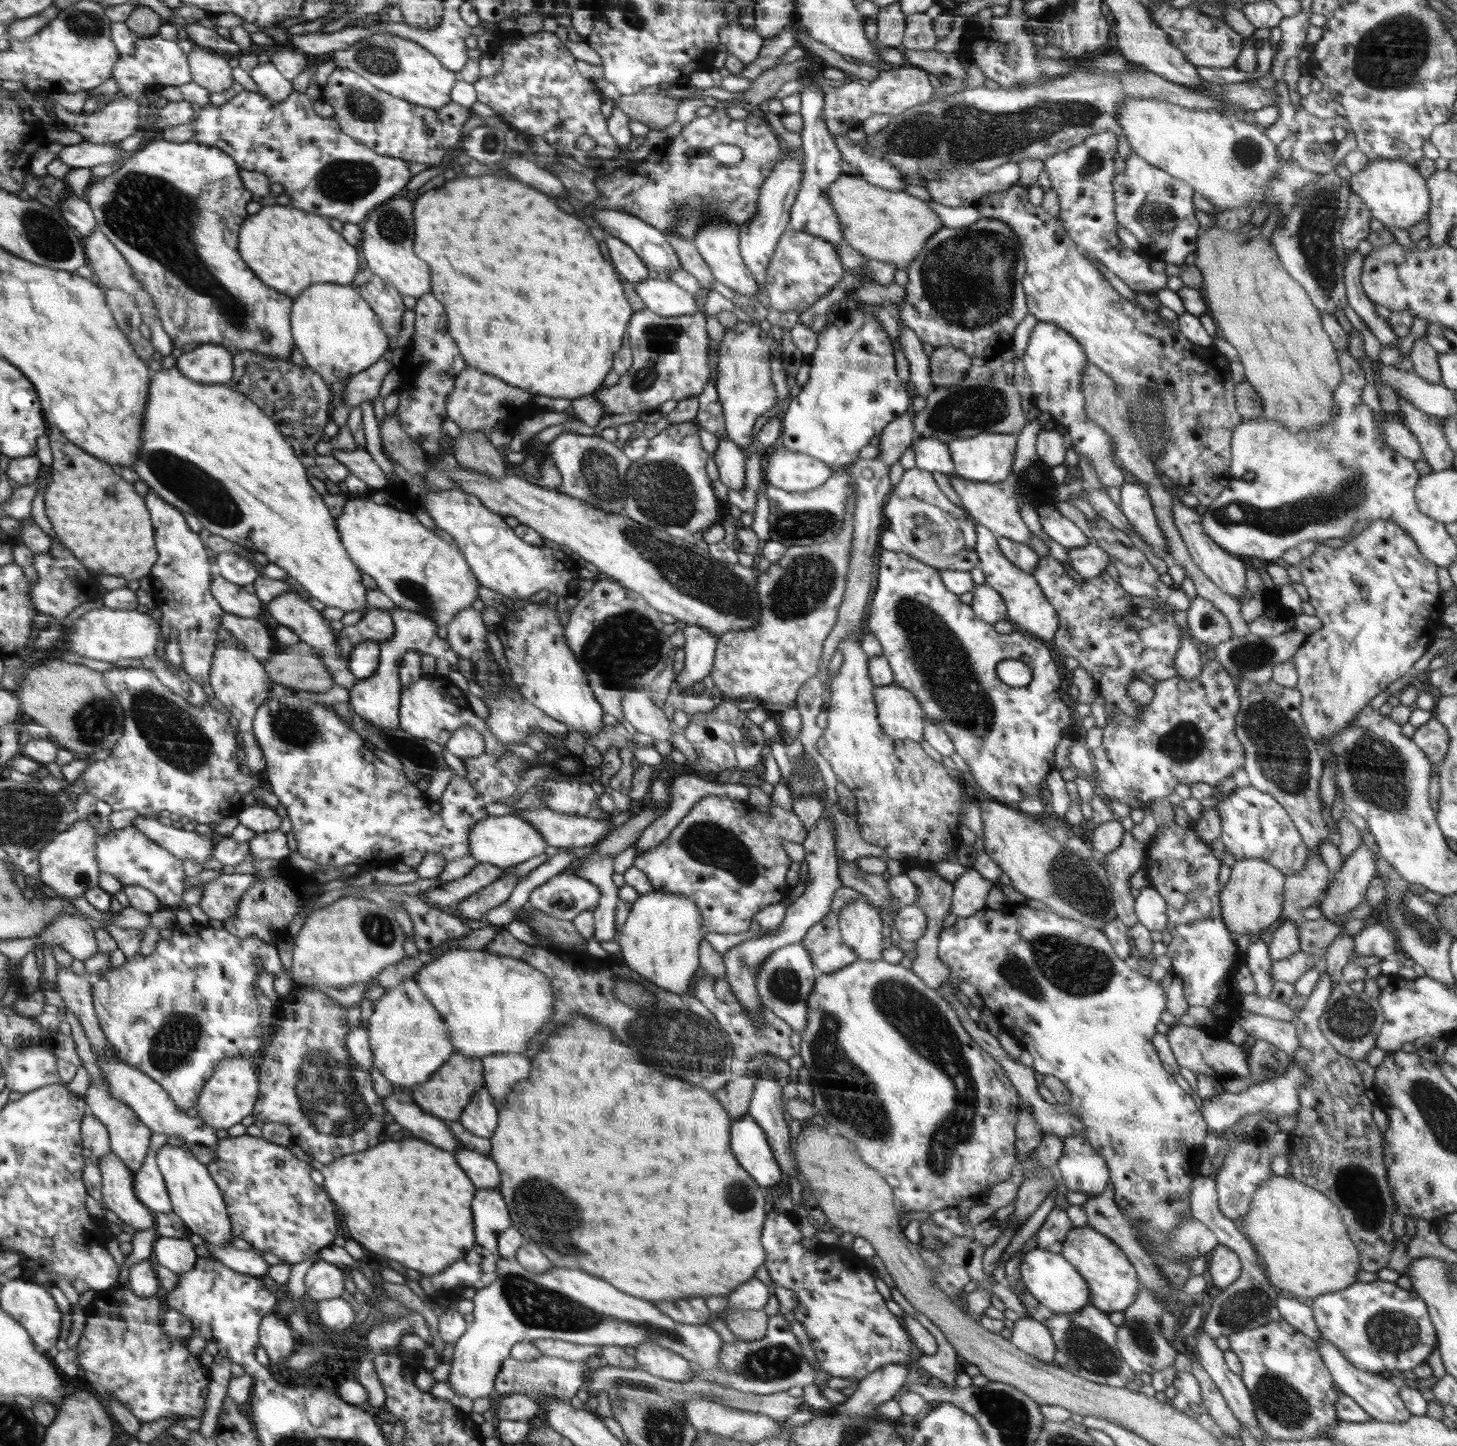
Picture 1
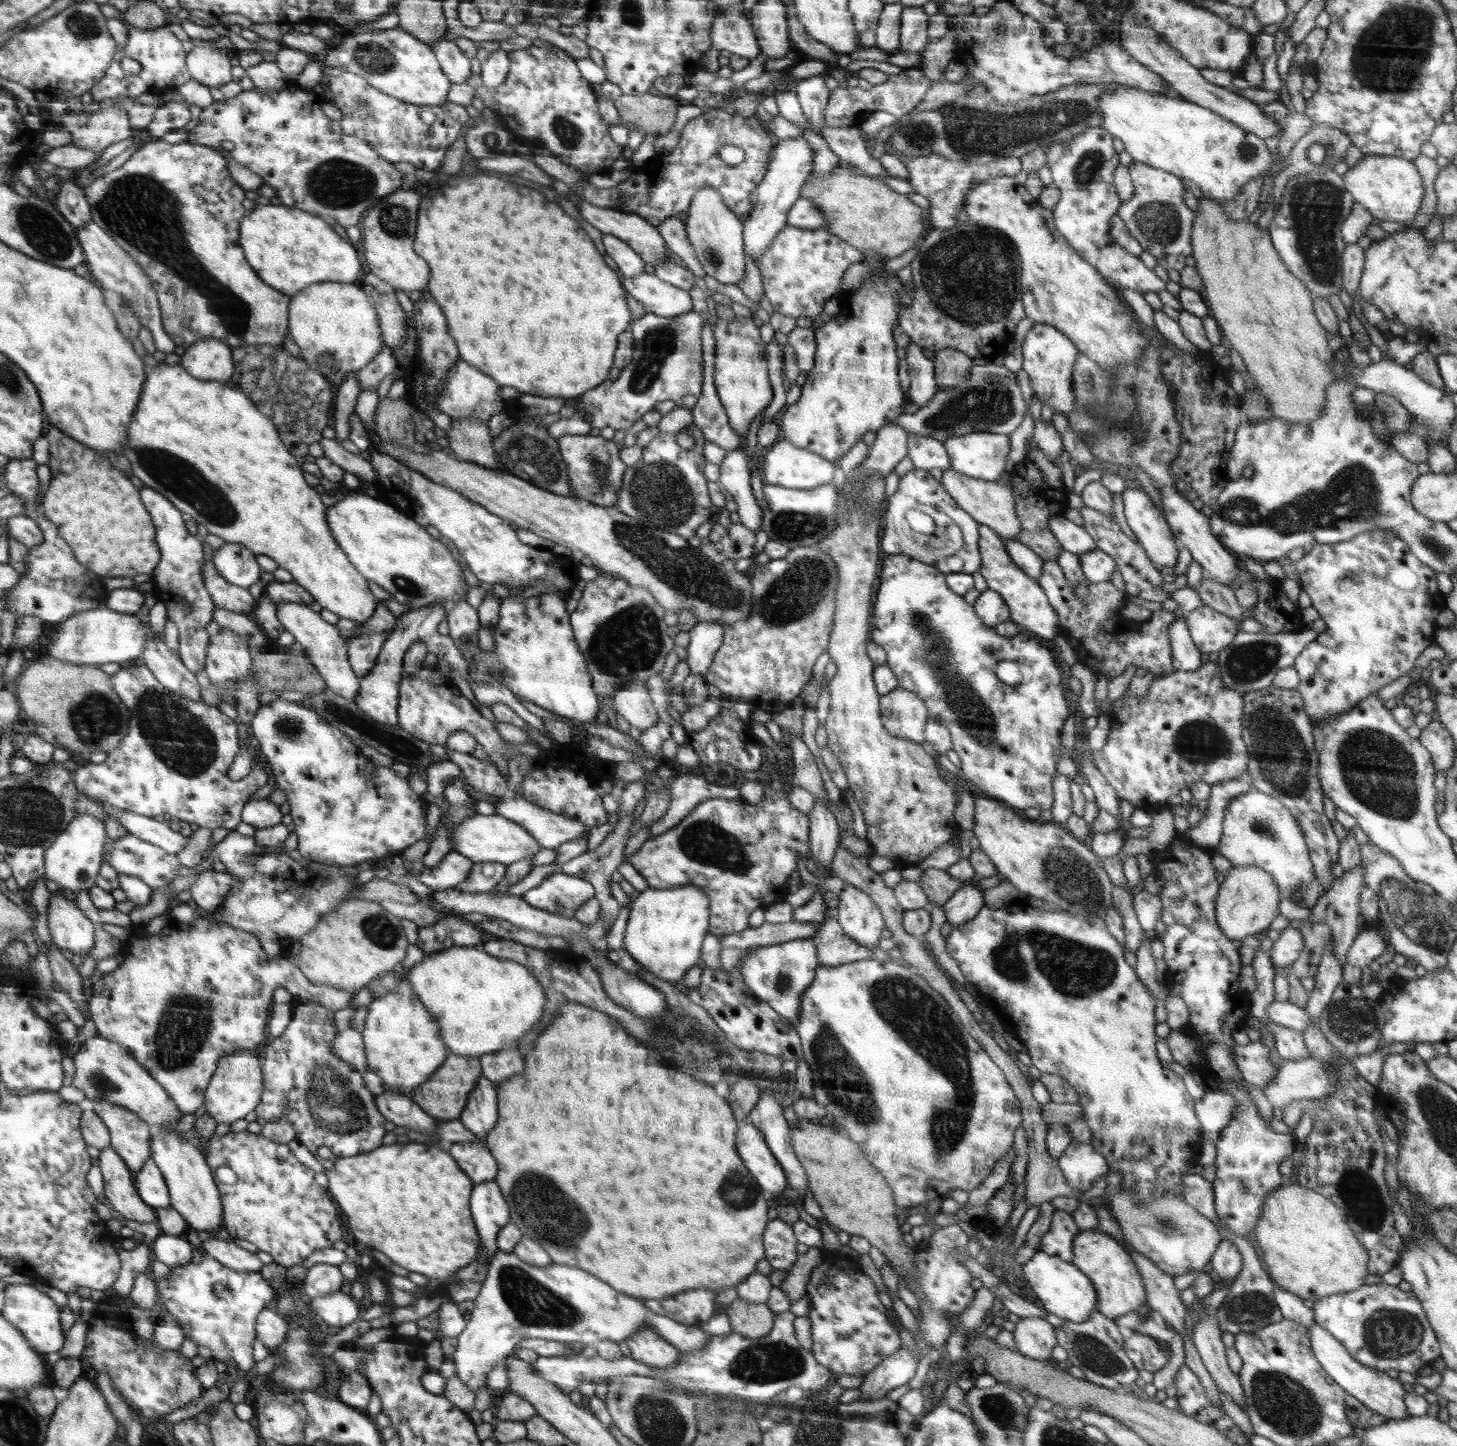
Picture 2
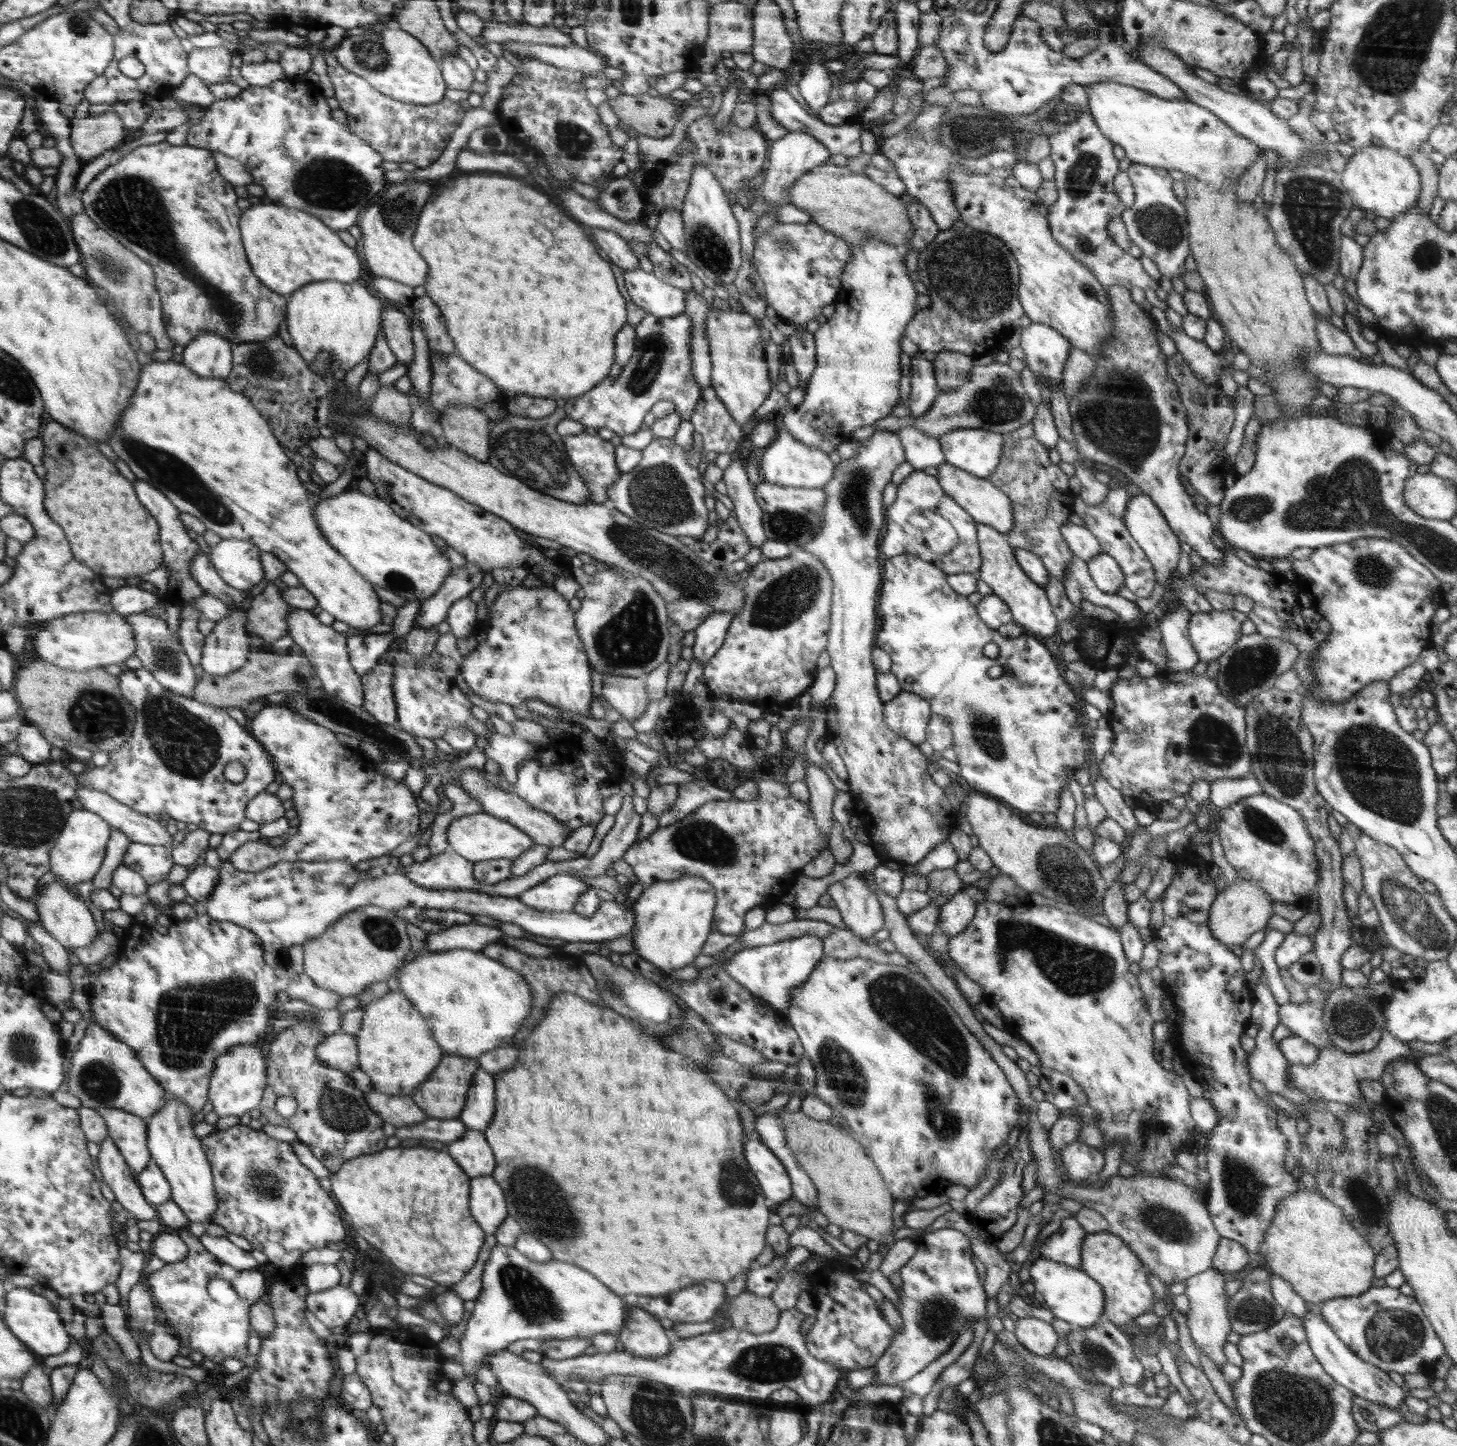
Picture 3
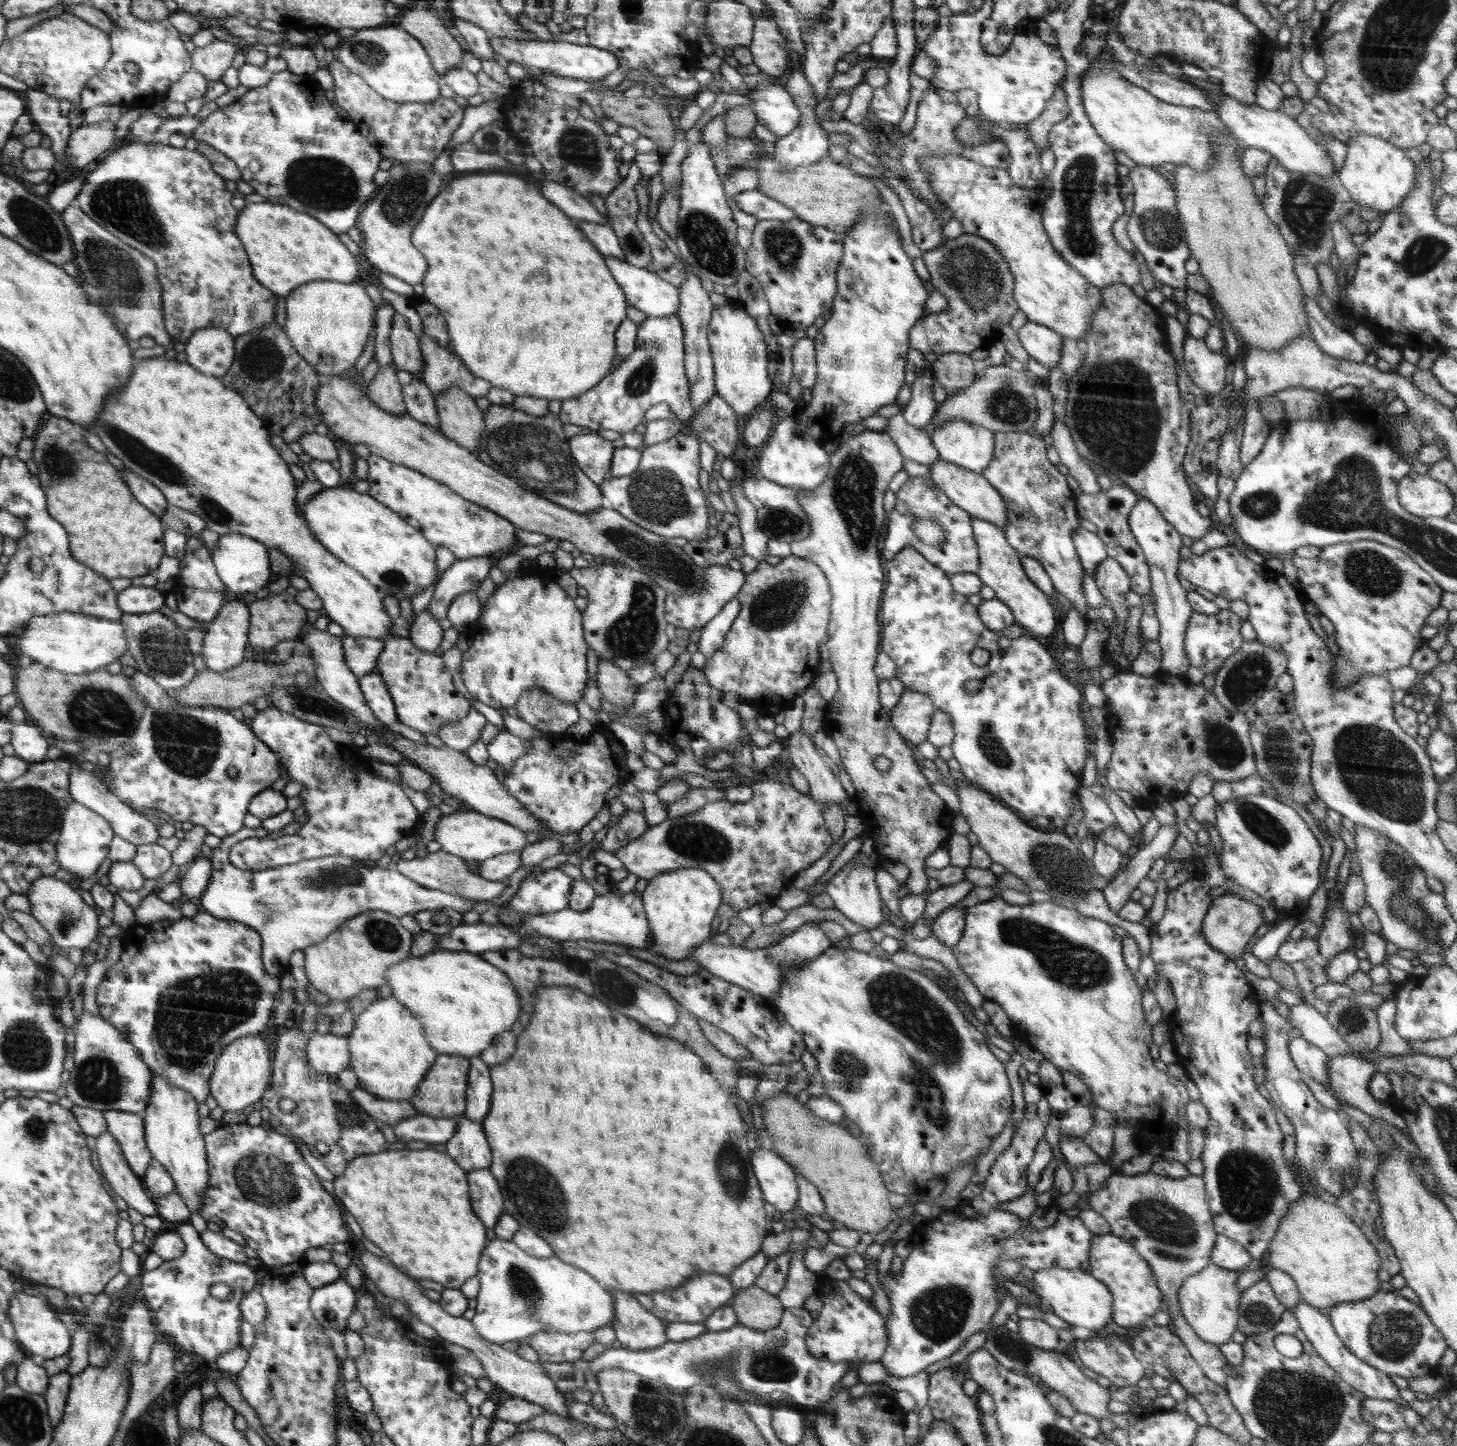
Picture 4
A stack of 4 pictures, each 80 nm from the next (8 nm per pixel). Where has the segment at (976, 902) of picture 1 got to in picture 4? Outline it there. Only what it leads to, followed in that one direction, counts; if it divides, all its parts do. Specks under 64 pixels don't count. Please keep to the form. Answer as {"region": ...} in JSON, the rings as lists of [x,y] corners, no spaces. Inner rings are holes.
{"region":[[[950,905],[933,920],[931,931],[940,942],[952,948],[963,935],[964,927],[965,908]]]}

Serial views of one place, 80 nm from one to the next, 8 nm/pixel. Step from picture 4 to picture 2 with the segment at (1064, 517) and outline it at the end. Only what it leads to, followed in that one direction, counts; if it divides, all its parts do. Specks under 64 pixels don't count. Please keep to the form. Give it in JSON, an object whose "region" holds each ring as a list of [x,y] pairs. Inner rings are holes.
{"region":[[[1035,445],[1027,448],[1027,454],[1012,471],[1004,472],[996,482],[1008,484],[1008,490],[1012,490],[1016,516],[1020,522],[1020,535],[1014,537],[1017,543],[1024,544],[1044,561],[1057,562],[1062,545],[1058,539],[1050,533],[1048,520],[1052,516],[1062,517],[1065,510],[1070,508],[1070,492],[1066,490],[1060,466],[1054,465],[1053,461]]]}

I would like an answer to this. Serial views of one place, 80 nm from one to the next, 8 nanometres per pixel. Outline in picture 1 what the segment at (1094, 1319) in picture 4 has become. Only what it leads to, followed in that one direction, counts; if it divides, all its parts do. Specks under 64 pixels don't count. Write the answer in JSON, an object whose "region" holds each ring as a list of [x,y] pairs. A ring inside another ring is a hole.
{"region":[[[1042,1248],[1026,1251],[1020,1261],[1019,1271],[1023,1285],[1040,1304],[1058,1314],[1078,1312],[1089,1303],[1089,1290],[1084,1277],[1061,1254]]]}

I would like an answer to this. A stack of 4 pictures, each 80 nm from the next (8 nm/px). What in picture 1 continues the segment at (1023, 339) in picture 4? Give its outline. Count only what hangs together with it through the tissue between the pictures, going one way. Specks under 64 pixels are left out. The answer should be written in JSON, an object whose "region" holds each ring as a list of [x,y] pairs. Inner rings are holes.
{"region":[[[1037,321],[1023,350],[1024,368],[1032,382],[1032,406],[1040,412],[1048,412],[1056,424],[1067,428],[1073,450],[1088,457],[1102,486],[1106,489],[1120,488],[1125,484],[1124,474],[1114,463],[1111,436],[1085,413],[1085,394],[1081,382],[1087,361],[1080,343],[1056,323]]]}

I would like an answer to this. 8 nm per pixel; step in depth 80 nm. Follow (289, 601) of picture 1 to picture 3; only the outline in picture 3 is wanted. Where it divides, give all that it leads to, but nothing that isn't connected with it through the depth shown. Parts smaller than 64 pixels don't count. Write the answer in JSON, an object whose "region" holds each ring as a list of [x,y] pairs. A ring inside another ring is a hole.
{"region":[[[295,608],[288,616],[288,635],[290,635],[299,650],[307,655],[307,659],[315,667],[322,681],[322,688],[332,696],[341,698],[354,706],[363,708],[363,683],[361,676],[356,674],[350,663],[350,652],[347,648],[347,635],[336,632],[331,626],[324,626],[311,609]]]}

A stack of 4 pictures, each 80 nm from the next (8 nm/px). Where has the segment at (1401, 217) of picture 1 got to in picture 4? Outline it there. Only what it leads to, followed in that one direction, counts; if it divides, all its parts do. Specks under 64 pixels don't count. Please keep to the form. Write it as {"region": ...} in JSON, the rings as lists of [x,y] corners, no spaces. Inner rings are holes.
{"region":[[[1361,135],[1346,143],[1346,147],[1346,158],[1338,176],[1357,206],[1383,215],[1399,208],[1413,189],[1417,175],[1415,162],[1400,148],[1379,137]]]}

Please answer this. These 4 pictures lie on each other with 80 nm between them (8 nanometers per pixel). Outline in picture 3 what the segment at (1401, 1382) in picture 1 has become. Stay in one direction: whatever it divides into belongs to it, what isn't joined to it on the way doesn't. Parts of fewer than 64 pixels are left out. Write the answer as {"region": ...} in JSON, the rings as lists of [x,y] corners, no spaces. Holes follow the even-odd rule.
{"region":[[[1308,1306],[1307,1313],[1305,1318],[1302,1318],[1302,1322],[1312,1354],[1322,1365],[1322,1368],[1338,1384],[1353,1392],[1356,1397],[1359,1396],[1376,1404],[1383,1404],[1388,1408],[1404,1409],[1404,1400],[1407,1395],[1406,1389],[1394,1383],[1388,1376],[1387,1371],[1376,1368],[1376,1365],[1370,1364],[1356,1356],[1356,1353],[1352,1352],[1350,1347],[1336,1336],[1336,1333],[1321,1318],[1316,1308]]]}

